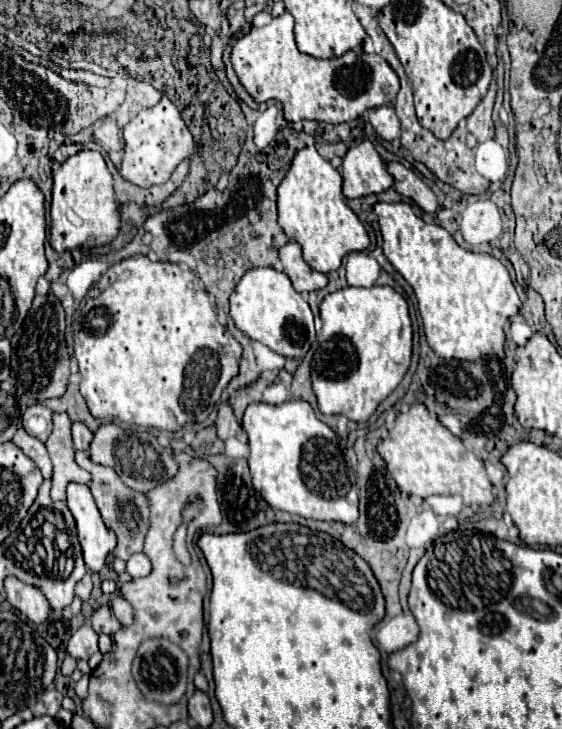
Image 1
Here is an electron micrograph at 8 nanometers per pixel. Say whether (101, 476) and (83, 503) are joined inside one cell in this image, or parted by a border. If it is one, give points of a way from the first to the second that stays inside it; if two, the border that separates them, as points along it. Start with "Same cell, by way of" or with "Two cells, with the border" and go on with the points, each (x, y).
Two cells, with the border (89, 484), (90, 491), (106, 527), (114, 532), (117, 539), (117, 545), (112, 555)

